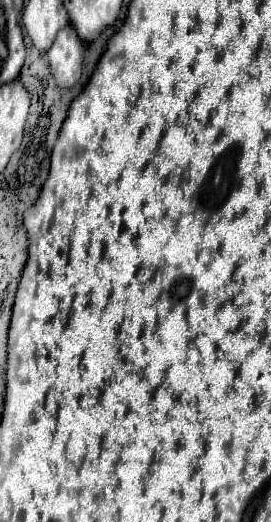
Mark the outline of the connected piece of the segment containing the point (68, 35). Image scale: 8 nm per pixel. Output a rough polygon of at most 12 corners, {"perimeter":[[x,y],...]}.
{"perimeter":[[71,24],[47,50],[59,88],[79,82],[83,44]]}

